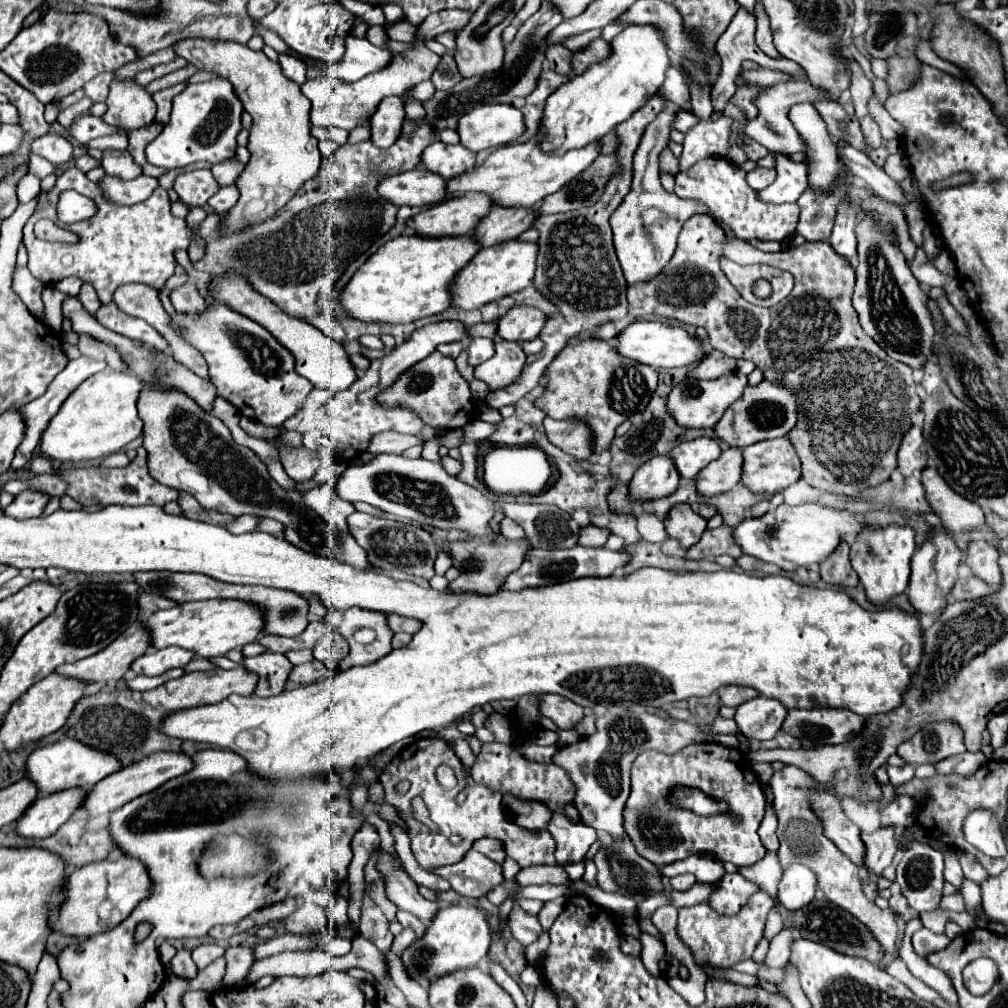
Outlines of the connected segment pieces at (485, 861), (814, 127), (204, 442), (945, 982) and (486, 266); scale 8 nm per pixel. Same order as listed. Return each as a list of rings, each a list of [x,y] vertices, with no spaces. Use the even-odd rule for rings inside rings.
[[[473,849],[459,863],[433,869],[433,873],[445,877],[457,893],[471,899],[485,897],[493,887],[505,881],[501,865]]]
[[[797,103],[789,111],[789,119],[809,147],[809,185],[825,191],[839,173],[839,159],[825,121],[811,103]]]
[[[145,385],[137,407],[145,423],[143,447],[149,453],[147,465],[159,483],[189,493],[205,509],[215,509],[231,517],[255,515],[261,519],[275,519],[285,525],[285,539],[307,553],[335,557],[355,569],[375,569],[369,567],[365,551],[353,541],[347,529],[347,515],[351,515],[355,507],[337,497],[333,483],[321,483],[307,493],[283,489],[251,449],[237,445],[229,429],[217,417],[205,413],[185,393],[161,393],[161,389],[153,385]]]
[[[919,919],[907,921],[907,925],[905,925],[905,935],[903,935],[903,941],[901,941],[901,947],[899,947],[899,957],[905,961],[907,969],[909,969],[919,981],[923,981],[927,987],[935,989],[947,1003],[955,1005],[955,1003],[957,1003],[957,993],[955,993],[955,989],[953,989],[953,985],[951,985],[951,979],[949,979],[941,969],[929,965],[923,957],[919,957],[919,955],[911,949],[911,935],[913,935],[917,929],[921,929],[921,927],[923,927],[923,925],[921,925]]]
[[[509,239],[501,245],[493,245],[489,249],[481,249],[475,259],[461,269],[459,277],[455,279],[451,291],[453,291],[453,305],[461,309],[477,309],[485,303],[499,301],[505,295],[513,295],[529,285],[533,285],[535,275],[535,261],[537,261],[537,243]]]

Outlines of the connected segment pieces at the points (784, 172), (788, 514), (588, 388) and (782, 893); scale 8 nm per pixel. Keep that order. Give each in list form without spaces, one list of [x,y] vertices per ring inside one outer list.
[[[775,155],[777,179],[769,187],[757,191],[757,199],[765,203],[795,203],[807,187],[805,163],[793,163],[787,155]]]
[[[819,503],[805,505],[779,505],[775,511],[767,511],[761,517],[743,519],[737,529],[733,529],[733,539],[745,555],[755,559],[775,563],[783,571],[795,571],[799,567],[809,567],[811,563],[821,563],[847,533],[859,533],[863,527],[855,521],[853,513],[835,511]]]
[[[581,339],[575,345],[567,345],[545,369],[545,379],[547,385],[543,389],[543,395],[535,401],[537,407],[543,409],[543,413],[547,413],[553,419],[569,419],[569,417],[577,417],[581,421],[585,421],[591,431],[593,431],[593,443],[595,443],[595,453],[601,453],[605,447],[609,447],[609,443],[615,437],[615,429],[629,419],[635,413],[641,413],[653,391],[657,389],[657,371],[649,365],[641,365],[637,361],[629,361],[627,357],[621,357],[617,353],[617,349],[613,349],[613,345],[609,345],[607,341],[601,339]]]
[[[789,865],[779,883],[779,903],[793,911],[813,901],[817,887],[815,873],[805,865]]]

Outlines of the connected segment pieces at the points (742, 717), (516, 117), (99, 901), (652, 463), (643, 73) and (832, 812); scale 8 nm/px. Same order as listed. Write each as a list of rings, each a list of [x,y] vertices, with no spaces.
[[[755,697],[737,707],[735,721],[739,731],[751,739],[773,739],[781,729],[789,709],[781,705],[781,701],[773,701],[767,697]]]
[[[481,105],[459,119],[457,133],[469,151],[501,147],[525,133],[523,113],[513,105]]]
[[[129,855],[117,859],[103,859],[73,871],[67,877],[67,901],[61,905],[55,917],[51,917],[51,929],[69,937],[91,937],[105,933],[125,921],[131,911],[151,895],[153,881],[145,865]]]
[[[669,455],[653,457],[641,465],[631,479],[631,497],[659,499],[671,495],[679,487],[679,473]]]
[[[629,25],[609,45],[611,53],[607,59],[589,65],[581,75],[571,77],[549,95],[541,131],[537,133],[545,153],[563,155],[569,149],[601,139],[615,125],[627,121],[663,87],[671,61],[669,47],[659,29],[651,25]]]
[[[819,791],[813,793],[813,797],[809,797],[811,809],[813,813],[821,819],[823,823],[823,833],[827,839],[831,839],[855,865],[863,865],[863,855],[865,855],[865,845],[861,843],[861,831],[855,823],[851,823],[843,809],[841,809],[841,801],[827,793],[827,791]]]

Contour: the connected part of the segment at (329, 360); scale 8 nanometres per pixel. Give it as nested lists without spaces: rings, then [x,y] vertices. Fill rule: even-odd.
[[[239,275],[217,277],[215,283],[213,283],[213,297],[217,301],[233,307],[235,311],[251,317],[259,325],[263,325],[281,345],[285,345],[285,349],[289,349],[289,353],[293,353],[297,373],[301,377],[309,379],[313,387],[327,389],[327,391],[343,391],[343,389],[351,387],[351,383],[357,379],[355,367],[351,365],[351,361],[349,361],[341,343],[337,343],[335,339],[325,335],[321,329],[317,329],[313,325],[307,325],[305,321],[299,321],[299,319],[293,319],[293,317],[285,315],[269,299],[255,293],[243,277],[239,277]]]

